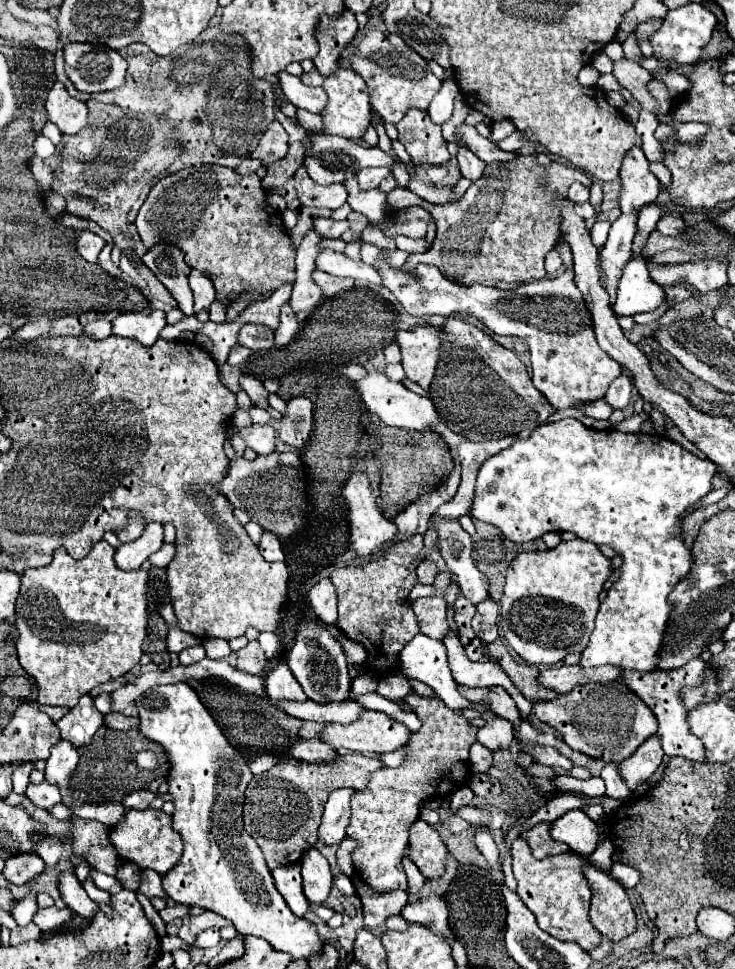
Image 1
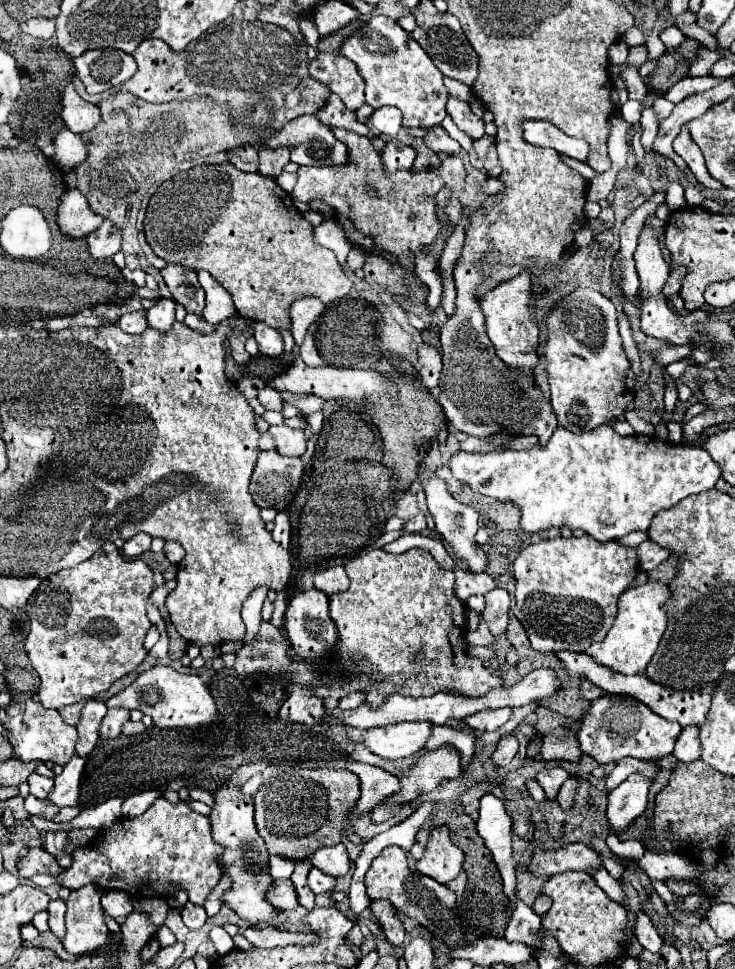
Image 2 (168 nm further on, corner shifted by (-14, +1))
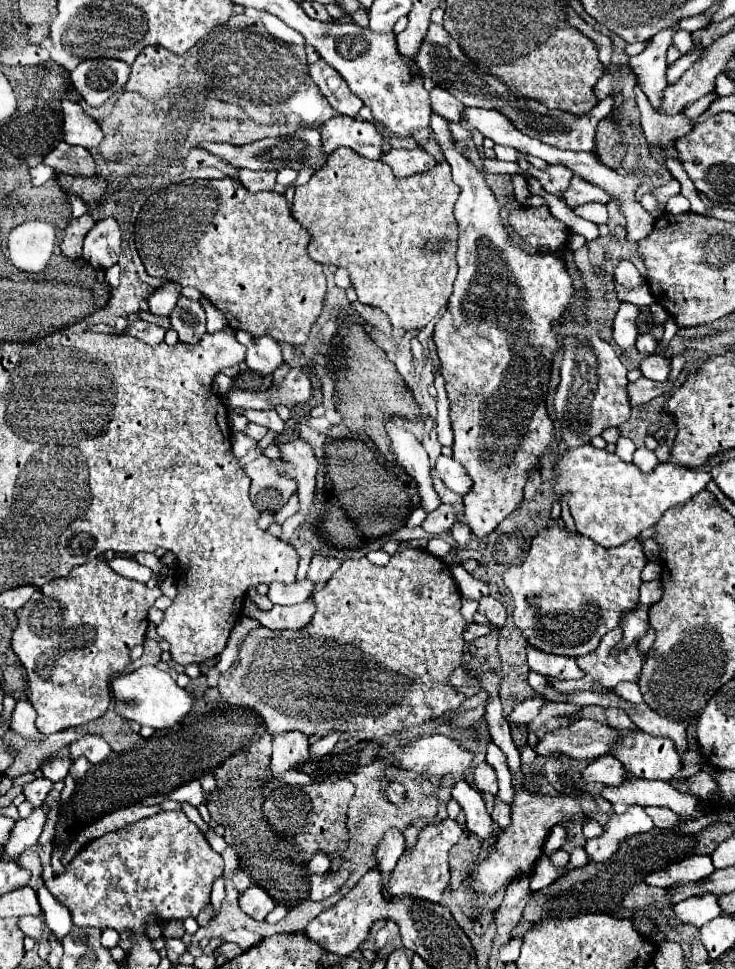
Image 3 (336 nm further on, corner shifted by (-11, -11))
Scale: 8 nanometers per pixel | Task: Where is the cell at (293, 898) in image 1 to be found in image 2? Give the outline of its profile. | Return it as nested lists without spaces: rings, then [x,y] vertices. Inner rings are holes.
[[[278,879],[274,887],[270,889],[270,893],[266,893],[266,897],[278,909],[298,909],[300,907],[294,883],[290,879]]]

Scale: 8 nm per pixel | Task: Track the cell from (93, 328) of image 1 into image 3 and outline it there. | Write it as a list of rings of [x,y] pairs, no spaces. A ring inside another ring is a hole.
[[[135,321],[129,329],[127,329],[127,335],[131,337],[137,337],[139,341],[147,343],[147,345],[159,345],[165,337],[165,329],[159,327],[159,325],[153,325],[153,323],[147,323],[147,321]]]

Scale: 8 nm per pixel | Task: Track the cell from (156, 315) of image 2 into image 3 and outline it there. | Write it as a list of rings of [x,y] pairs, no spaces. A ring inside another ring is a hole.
[[[165,281],[161,287],[153,291],[153,295],[147,299],[151,313],[155,315],[169,315],[173,307],[177,305],[177,299],[181,297],[181,285],[173,281]]]

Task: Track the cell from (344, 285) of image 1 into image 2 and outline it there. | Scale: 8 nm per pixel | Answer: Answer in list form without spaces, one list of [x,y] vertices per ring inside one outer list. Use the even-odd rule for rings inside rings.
[[[232,163],[200,165],[178,173],[162,183],[152,195],[144,219],[146,241],[166,263],[180,263],[192,269],[206,269],[234,299],[240,317],[264,321],[274,329],[290,325],[288,309],[300,297],[318,297],[324,303],[342,299],[352,289],[352,279],[344,273],[334,253],[318,247],[312,239],[312,225],[294,207],[292,197],[272,179],[260,173],[244,173]]]

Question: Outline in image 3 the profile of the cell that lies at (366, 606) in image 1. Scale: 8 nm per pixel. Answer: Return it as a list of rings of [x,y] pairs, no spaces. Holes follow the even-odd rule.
[[[407,549],[401,555],[393,555],[385,567],[373,565],[365,557],[345,559],[341,569],[337,569],[335,575],[331,577],[331,581],[323,589],[315,591],[313,599],[315,599],[317,609],[315,609],[315,615],[311,617],[309,625],[305,625],[303,629],[285,629],[285,631],[271,631],[267,627],[251,629],[239,645],[239,657],[233,661],[231,669],[225,671],[219,679],[219,691],[223,693],[227,703],[259,713],[259,717],[263,719],[269,733],[301,731],[307,737],[309,735],[325,737],[331,733],[347,733],[359,741],[371,741],[371,739],[379,739],[383,735],[401,733],[405,729],[411,729],[411,727],[421,725],[431,719],[439,719],[439,717],[447,715],[449,711],[455,711],[465,701],[465,695],[455,691],[447,683],[449,673],[463,665],[463,645],[465,645],[463,631],[467,627],[467,621],[461,615],[461,595],[451,577],[451,567],[443,559],[427,553],[425,549]]]

